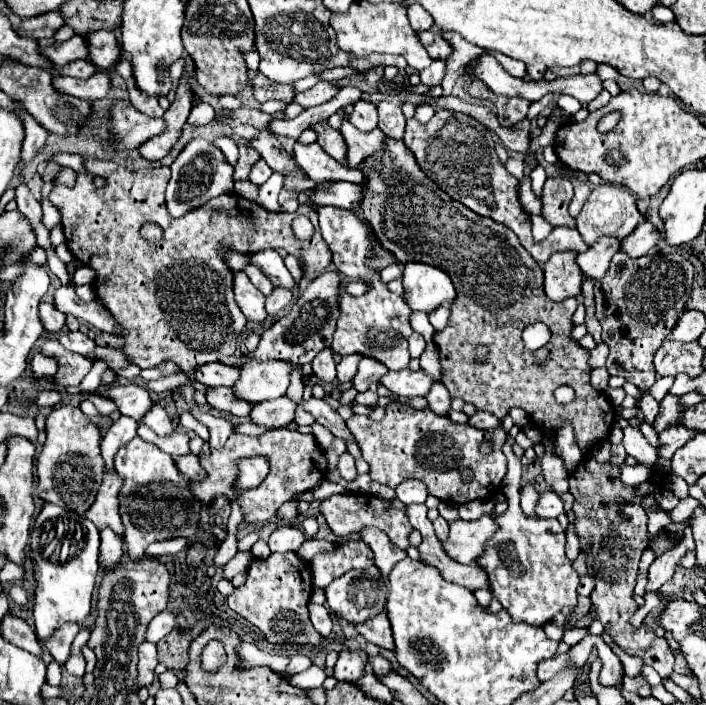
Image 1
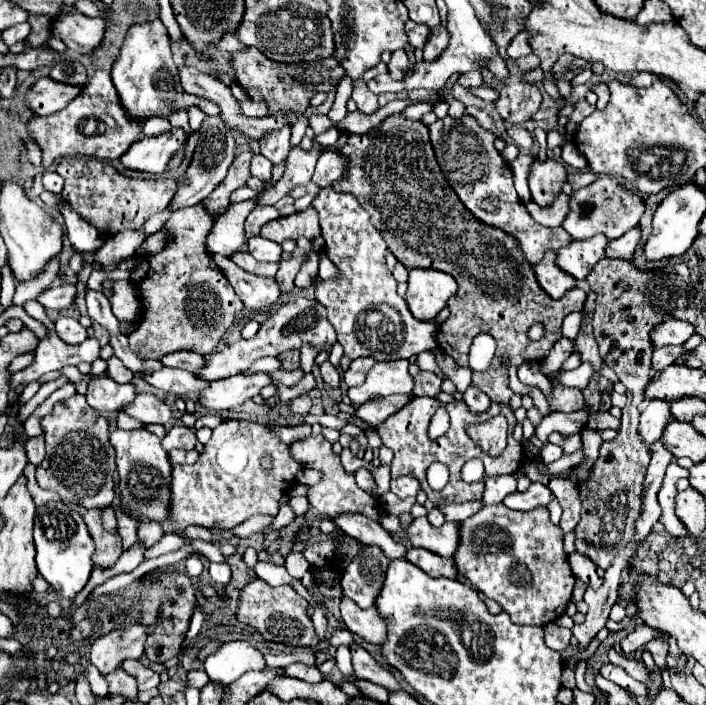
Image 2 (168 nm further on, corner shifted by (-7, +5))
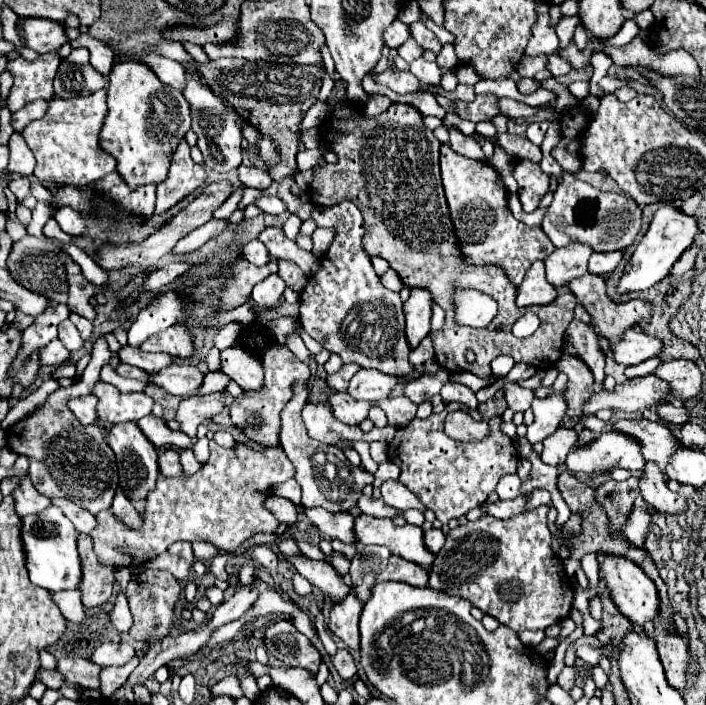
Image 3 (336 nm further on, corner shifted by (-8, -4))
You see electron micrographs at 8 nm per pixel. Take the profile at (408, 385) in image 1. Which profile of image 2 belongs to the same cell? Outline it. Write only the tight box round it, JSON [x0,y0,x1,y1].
[347,360,413,404]

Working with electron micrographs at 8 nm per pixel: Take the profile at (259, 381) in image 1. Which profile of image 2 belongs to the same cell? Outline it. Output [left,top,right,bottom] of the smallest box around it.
[197,372,271,410]

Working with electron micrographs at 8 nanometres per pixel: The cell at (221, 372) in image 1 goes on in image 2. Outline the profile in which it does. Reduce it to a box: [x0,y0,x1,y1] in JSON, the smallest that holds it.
[159,350,205,372]

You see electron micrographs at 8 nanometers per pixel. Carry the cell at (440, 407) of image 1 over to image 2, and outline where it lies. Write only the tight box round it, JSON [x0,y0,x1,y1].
[413,372,441,396]

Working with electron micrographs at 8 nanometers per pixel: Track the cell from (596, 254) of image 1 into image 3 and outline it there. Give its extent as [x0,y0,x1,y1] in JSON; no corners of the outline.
[546,243,592,287]

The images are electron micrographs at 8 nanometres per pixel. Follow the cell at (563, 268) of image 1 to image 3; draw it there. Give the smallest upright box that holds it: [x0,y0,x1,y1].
[516,261,558,307]

